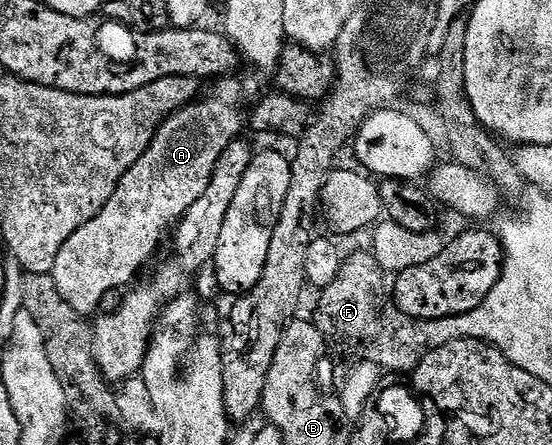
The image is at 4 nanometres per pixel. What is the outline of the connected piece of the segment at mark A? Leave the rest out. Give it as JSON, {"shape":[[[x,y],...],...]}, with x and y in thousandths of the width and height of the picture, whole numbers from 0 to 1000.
{"shape":[[[400,178],[391,184],[393,202],[386,218],[366,216],[342,236],[333,236],[322,254],[310,256],[297,272],[266,339],[223,393],[223,402],[208,420],[208,438],[194,447],[187,474],[165,492],[165,501],[150,501],[121,546],[114,546],[114,564],[107,564],[107,582],[100,582],[100,600],[92,620],[100,627],[100,645],[107,645],[107,663],[136,690],[149,708],[174,706],[187,663],[196,652],[226,649],[250,629],[248,611],[261,600],[270,575],[284,560],[292,528],[333,488],[337,474],[375,429],[375,411],[382,411],[382,393],[389,393],[389,366],[397,366],[397,348],[411,339],[420,317],[438,306],[437,288],[446,288],[447,263],[437,256],[437,234],[444,227],[444,200],[429,178]]]}

